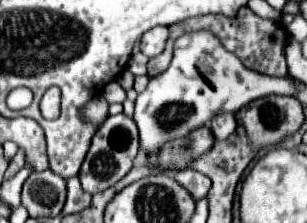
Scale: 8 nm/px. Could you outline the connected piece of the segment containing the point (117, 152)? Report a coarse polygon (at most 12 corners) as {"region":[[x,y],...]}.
{"region":[[125,113],[107,117],[81,165],[95,195],[131,171],[139,139]]}

